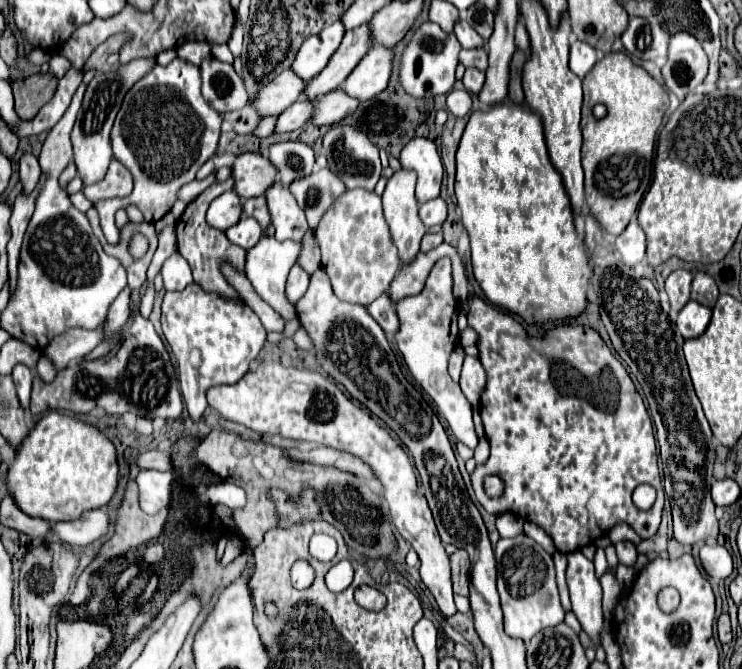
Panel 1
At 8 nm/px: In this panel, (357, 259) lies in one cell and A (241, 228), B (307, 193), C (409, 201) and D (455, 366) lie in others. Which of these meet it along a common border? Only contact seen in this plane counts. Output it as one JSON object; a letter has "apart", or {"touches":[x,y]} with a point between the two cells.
{"A":"apart","B":{"touches":[328,209]},"C":{"touches":[389,233]},"D":"apart"}

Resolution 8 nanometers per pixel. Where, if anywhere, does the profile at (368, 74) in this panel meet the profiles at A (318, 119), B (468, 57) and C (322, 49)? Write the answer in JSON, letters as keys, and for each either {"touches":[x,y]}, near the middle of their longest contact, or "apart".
{"A":{"touches":[348,94]},"B":"apart","C":"apart"}

